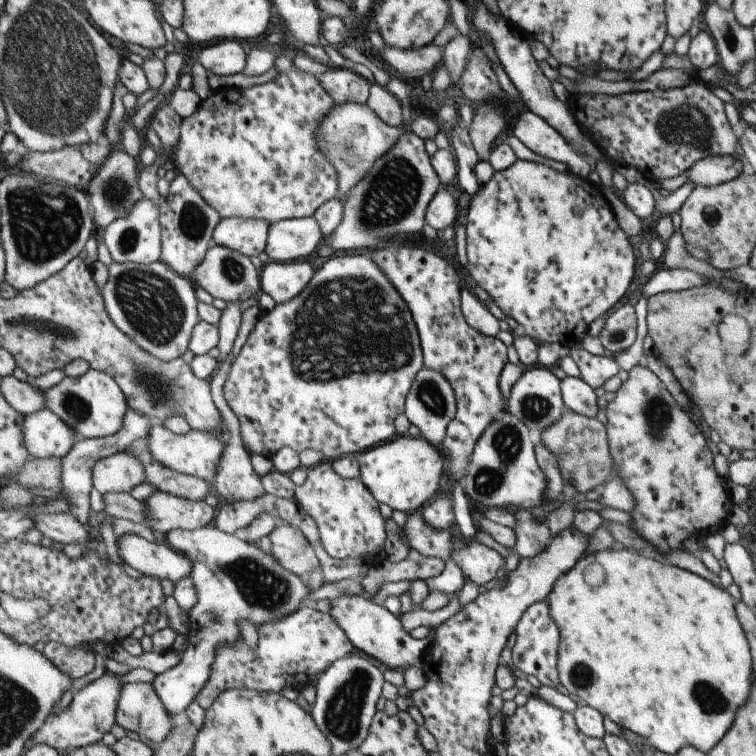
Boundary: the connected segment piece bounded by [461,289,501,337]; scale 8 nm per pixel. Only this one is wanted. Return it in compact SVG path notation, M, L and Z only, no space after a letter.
M469 289L461 292L461 308L463 308L465 320L478 332L493 337L501 332L499 320L489 312L489 308Z

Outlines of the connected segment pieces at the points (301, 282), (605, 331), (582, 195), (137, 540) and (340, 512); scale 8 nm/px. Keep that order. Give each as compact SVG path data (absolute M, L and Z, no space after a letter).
M271 262L263 267L260 274L262 291L276 304L287 303L296 298L313 280L315 268L311 262Z
M623 304L609 312L598 336L601 346L616 354L633 344L636 336L636 317L633 306Z
M517 160L508 170L497 171L490 181L472 197L468 210L468 223L466 224L466 248L468 252L468 264L466 270L491 297L492 302L499 307L503 314L517 322L519 331L528 335L539 344L558 343L565 347L573 346L583 342L588 335L591 322L601 318L613 304L625 294L631 278L633 278L633 266L635 266L635 256L631 250L631 244L623 230L619 230L615 216L605 202L605 196L601 192L601 184L594 183L588 177L581 178L571 172L557 172L545 164L537 162L526 162Z
M124 534L118 540L118 550L129 567L174 583L188 578L194 568L193 560L186 553L175 550L159 537L151 542L137 534Z
M325 460L321 465L311 467L307 474L305 482L296 486L295 502L301 510L315 518L325 551L332 558L343 561L347 558L364 558L370 565L387 560L385 518L381 514L381 504L369 488L359 479L339 476L331 461Z

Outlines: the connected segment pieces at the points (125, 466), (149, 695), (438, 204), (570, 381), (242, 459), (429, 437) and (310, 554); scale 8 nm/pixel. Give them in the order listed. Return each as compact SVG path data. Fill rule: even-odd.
M127 452L103 458L93 466L93 486L103 496L109 492L131 493L135 486L145 483L145 476L147 476L145 464L137 456L133 458L133 454L127 454Z
M151 682L123 684L121 694L119 694L116 716L118 725L125 728L129 735L150 740L155 747L161 745L161 742L173 731L172 716L169 716L169 712L165 710L165 706L163 706L161 698L157 696Z
M442 188L433 198L432 204L429 204L426 224L439 230L445 230L449 226L455 227L459 214L460 207L457 200L453 198L453 194L449 190Z
M566 376L561 380L561 392L566 407L578 414L595 417L599 412L597 392L581 377Z
M228 354L223 362L216 365L216 372L209 381L211 382L211 396L213 396L213 402L215 402L217 410L223 414L228 436L225 442L226 447L221 458L221 464L218 468L217 477L214 481L214 494L221 496L227 500L227 502L257 500L257 498L261 498L261 496L265 496L266 494L262 484L262 478L258 475L252 464L251 453L244 446L239 418L237 418L235 412L230 408L224 397L223 386L232 369L233 361L234 358Z
M421 368L409 392L405 414L411 420L412 425L416 425L421 430L425 440L439 449L445 441L445 436L448 436L449 424L452 424L457 415L456 392L451 382L436 369Z
M280 523L278 528L271 530L269 542L271 542L270 553L289 572L305 576L313 570L321 569L321 562L315 554L315 548L309 544L307 536L290 523Z

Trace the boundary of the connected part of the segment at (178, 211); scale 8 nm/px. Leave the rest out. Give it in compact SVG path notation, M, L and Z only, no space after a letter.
M177 173L176 179L171 183L169 196L163 198L159 208L159 214L161 214L159 220L163 228L161 262L178 274L193 277L193 272L197 270L197 266L201 266L201 262L207 256L207 250L213 245L215 228L224 218L221 218L221 214L205 202L205 198L197 194L195 188L189 186L189 182L181 173Z

